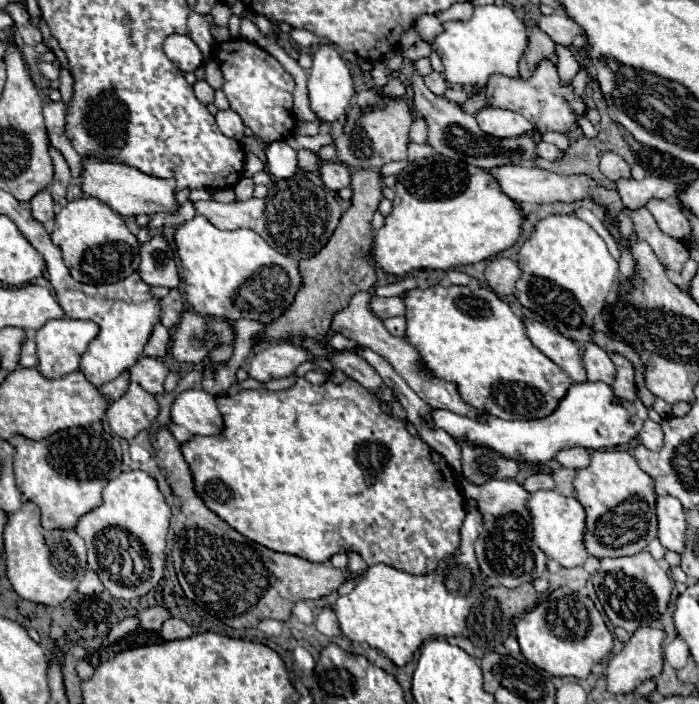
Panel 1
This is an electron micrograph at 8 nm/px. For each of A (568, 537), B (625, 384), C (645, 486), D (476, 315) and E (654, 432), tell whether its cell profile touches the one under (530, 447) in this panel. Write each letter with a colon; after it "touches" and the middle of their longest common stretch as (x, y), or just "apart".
A: apart
B: touches (621, 399)
C: touches (606, 448)
D: touches (529, 419)
E: touches (641, 429)

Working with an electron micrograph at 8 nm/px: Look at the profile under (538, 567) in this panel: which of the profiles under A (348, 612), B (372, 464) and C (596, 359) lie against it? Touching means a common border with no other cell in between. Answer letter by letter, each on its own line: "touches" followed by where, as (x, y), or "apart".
A: touches (474, 544)
B: touches (459, 489)
C: apart

